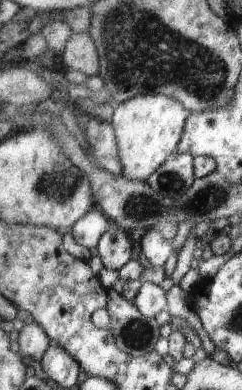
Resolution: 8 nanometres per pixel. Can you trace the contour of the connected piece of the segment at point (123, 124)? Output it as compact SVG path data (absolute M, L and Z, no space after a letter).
M139 95L114 108L112 123L116 130L123 176L130 181L145 181L177 153L185 123L192 113L181 101L163 95Z

